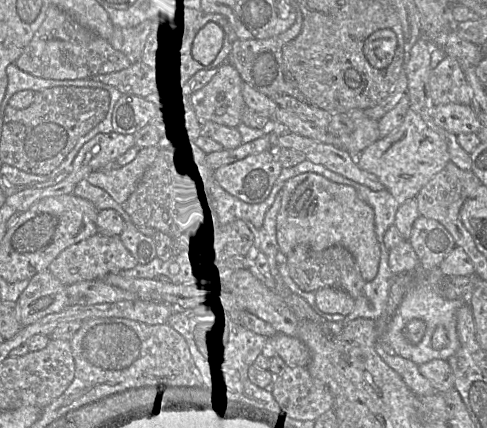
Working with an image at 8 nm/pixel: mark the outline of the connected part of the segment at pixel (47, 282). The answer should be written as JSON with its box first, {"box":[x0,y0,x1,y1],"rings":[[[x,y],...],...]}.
{"box":[17,269,70,325],"rings":[[[48,269],[34,275],[17,301],[20,321],[31,325],[41,318],[58,313],[70,305],[67,286]]]}

